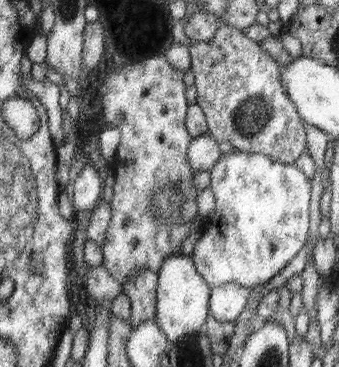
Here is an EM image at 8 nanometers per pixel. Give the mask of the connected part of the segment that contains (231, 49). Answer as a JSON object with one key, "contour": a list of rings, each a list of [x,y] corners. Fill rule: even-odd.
{"contour":[[[221,18],[219,29],[209,41],[189,45],[190,69],[194,73],[197,97],[206,117],[209,133],[218,141],[229,141],[239,151],[270,156],[282,164],[294,164],[305,153],[305,126],[297,108],[279,79],[279,63],[261,49],[259,42],[246,37],[243,31],[229,26]]]}

